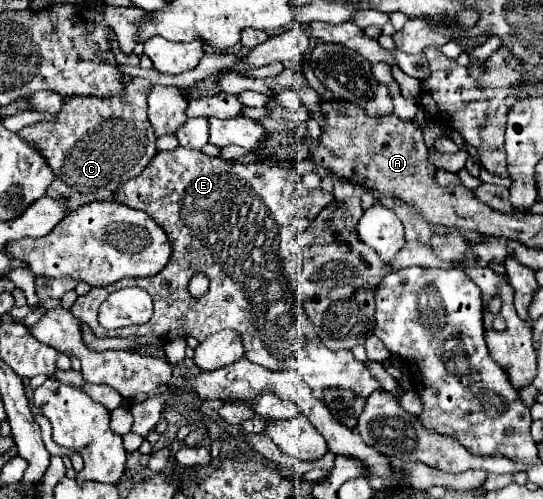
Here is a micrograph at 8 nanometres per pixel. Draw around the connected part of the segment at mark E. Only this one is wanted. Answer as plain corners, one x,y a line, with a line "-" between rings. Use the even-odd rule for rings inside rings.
176,148
174,152
158,152
152,162
144,168
140,178
124,182
120,190
116,190
116,202
126,204
130,208
148,212
150,218
166,230
172,242
172,258
168,268
164,268
156,278
124,278
110,286
92,288
90,294
78,296
70,312
88,328
96,338
106,336
154,336
166,342
176,338
194,336
202,342
206,336
230,328
236,330
244,344
244,358
264,366
268,370
296,370
304,382
312,390
326,390
326,388
342,388
350,390
358,396
368,398
372,392
382,390
380,382
370,374
364,362
358,362
350,350
328,350
316,338
312,330
312,320
304,314
302,302
296,298
296,274
300,264
294,262
294,254
298,248
298,234
302,234
312,220
326,208
332,200
332,192
324,190
308,190
300,178
296,168
280,168
280,166
266,166
266,164
238,164
220,158
210,158
200,150
190,148
-
194,274
206,274
210,286
204,296
194,298
188,292
188,282
-
136,286
146,290
154,302
154,314
146,324
120,328
120,330
106,330
98,324
98,308
108,298
108,294

